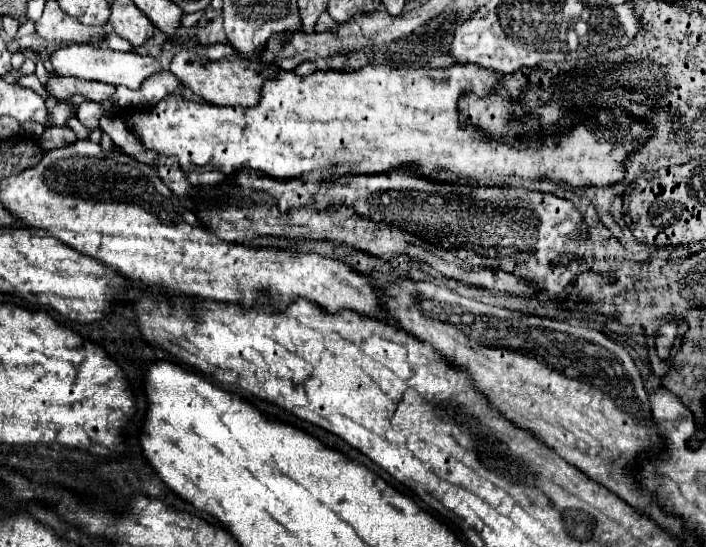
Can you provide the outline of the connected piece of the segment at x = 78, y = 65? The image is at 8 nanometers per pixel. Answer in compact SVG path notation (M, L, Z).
M71 44L65 48L59 48L55 54L51 54L53 70L59 76L75 76L81 80L95 80L95 82L107 82L113 86L127 86L129 90L139 90L141 84L153 76L159 74L163 68L159 60L151 54L137 54L137 52L115 52L105 46L85 46L85 44Z

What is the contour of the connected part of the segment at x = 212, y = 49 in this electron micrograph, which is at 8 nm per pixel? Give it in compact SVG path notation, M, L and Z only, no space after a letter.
M215 44L215 46L207 46L207 48L197 46L197 52L209 60L219 60L219 58L229 56L229 54L235 54L235 50L229 44Z

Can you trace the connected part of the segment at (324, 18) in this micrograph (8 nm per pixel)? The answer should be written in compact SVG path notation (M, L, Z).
M323 12L315 24L315 32L335 32L339 28L339 22L335 22L327 12Z

